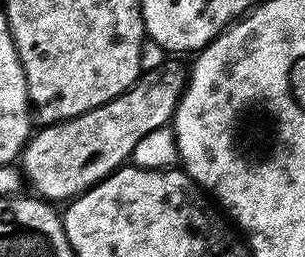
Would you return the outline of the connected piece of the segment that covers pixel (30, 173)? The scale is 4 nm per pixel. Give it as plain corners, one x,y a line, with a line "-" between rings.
167,61
156,65
156,69
142,71
138,79
124,93
120,93
112,101
100,105
91,111
85,111
71,119
64,119
60,123
43,126
43,131
35,130
26,140
26,146
20,156
20,170
28,187
35,196
46,201
69,201
82,194
90,187
95,187
102,179
107,179
113,171
118,170
133,156
140,137
152,133
152,129
167,126
173,120
174,110
186,88
188,71
185,66

